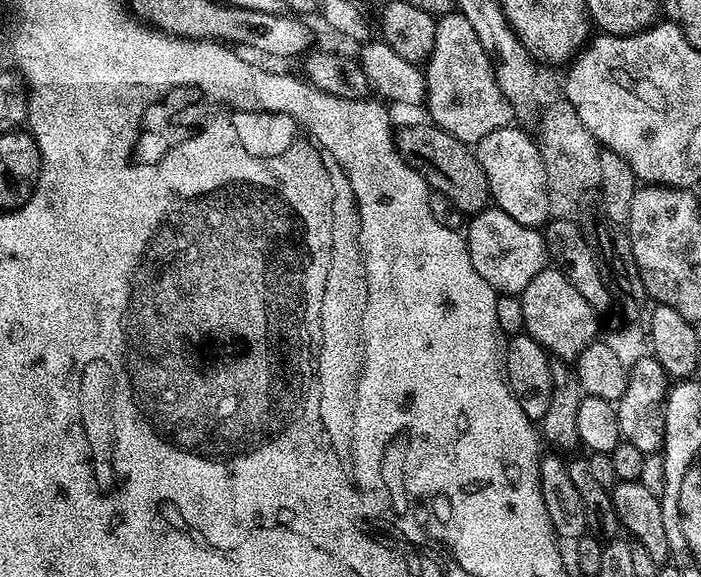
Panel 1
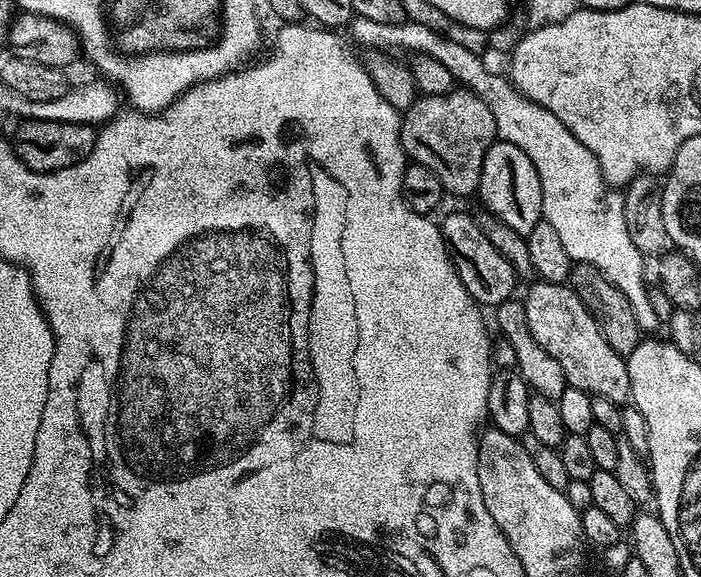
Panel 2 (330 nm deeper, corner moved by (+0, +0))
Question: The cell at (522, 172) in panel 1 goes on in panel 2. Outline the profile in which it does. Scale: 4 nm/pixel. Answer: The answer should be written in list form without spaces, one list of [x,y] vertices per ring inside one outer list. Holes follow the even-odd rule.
[[[497,139],[495,144],[486,150],[486,158],[482,162],[482,174],[478,197],[485,204],[491,215],[497,216],[510,230],[527,236],[543,217],[542,182],[539,181],[538,170],[534,163],[518,146],[510,141]]]

